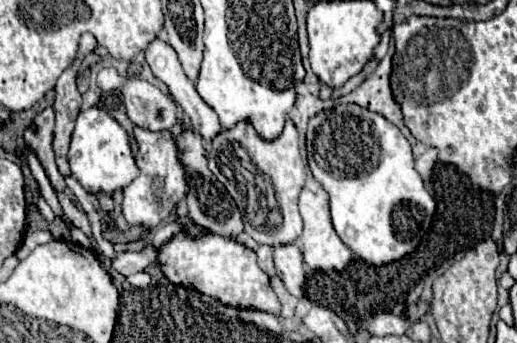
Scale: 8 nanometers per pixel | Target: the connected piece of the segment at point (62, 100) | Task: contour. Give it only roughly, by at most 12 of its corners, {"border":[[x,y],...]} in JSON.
{"border":[[81,36],[73,66],[55,84],[53,150],[59,172],[71,176],[69,152],[81,94],[75,78],[95,36]]}

